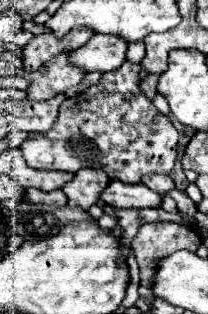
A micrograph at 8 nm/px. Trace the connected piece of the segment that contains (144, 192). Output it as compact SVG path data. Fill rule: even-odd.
M112 180L102 192L100 200L114 208L160 208L162 196L146 188L144 184L122 184Z

